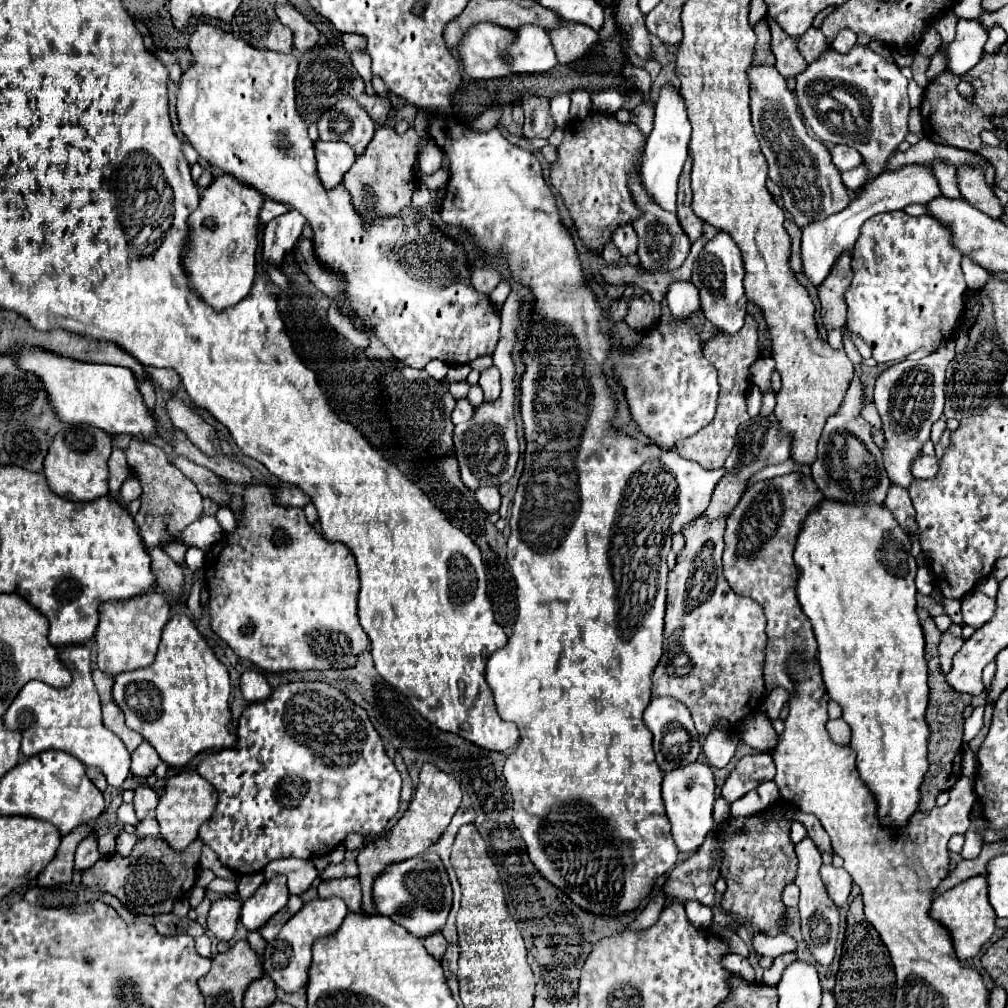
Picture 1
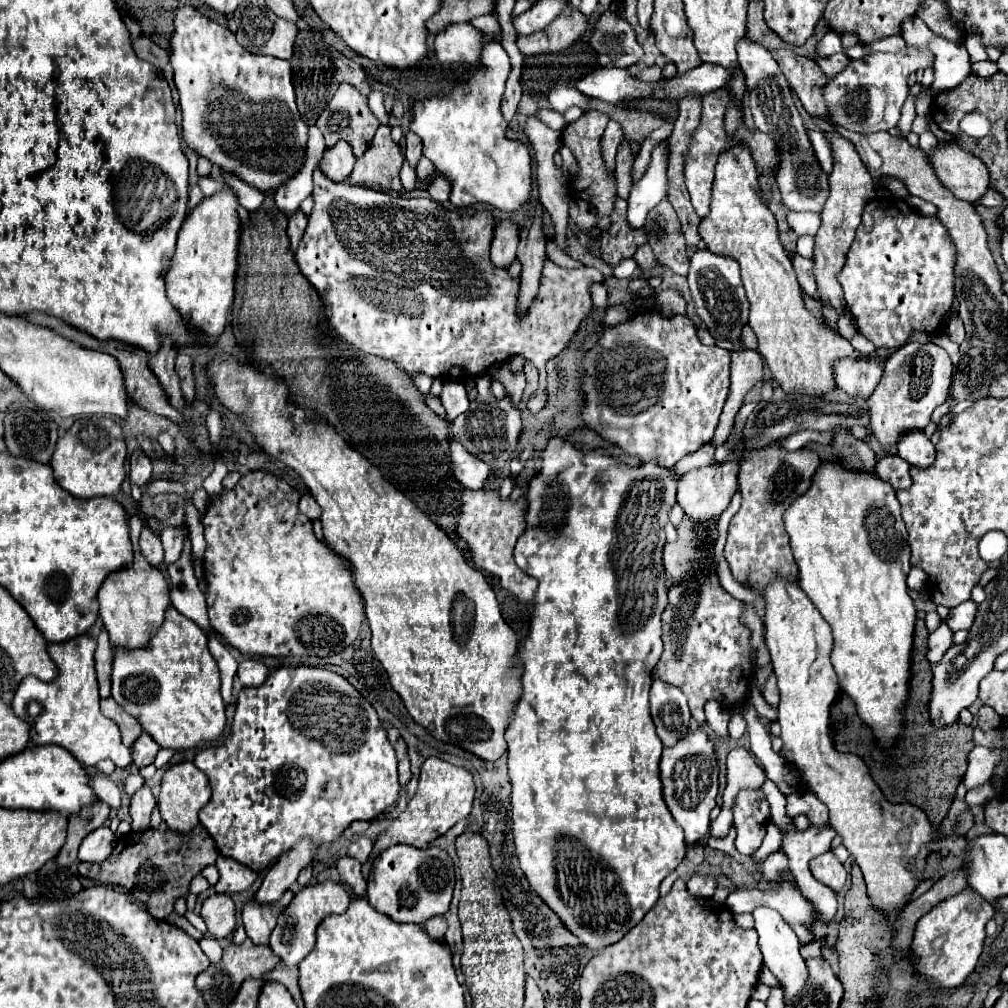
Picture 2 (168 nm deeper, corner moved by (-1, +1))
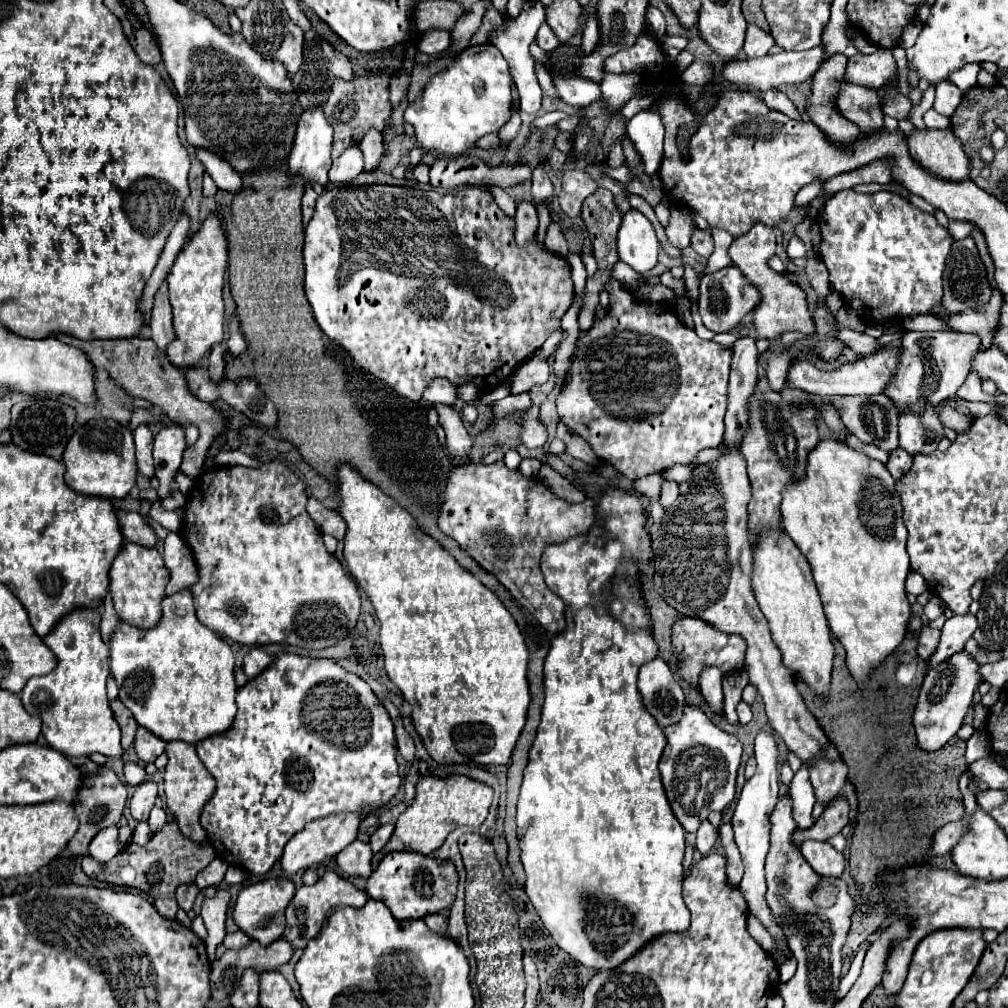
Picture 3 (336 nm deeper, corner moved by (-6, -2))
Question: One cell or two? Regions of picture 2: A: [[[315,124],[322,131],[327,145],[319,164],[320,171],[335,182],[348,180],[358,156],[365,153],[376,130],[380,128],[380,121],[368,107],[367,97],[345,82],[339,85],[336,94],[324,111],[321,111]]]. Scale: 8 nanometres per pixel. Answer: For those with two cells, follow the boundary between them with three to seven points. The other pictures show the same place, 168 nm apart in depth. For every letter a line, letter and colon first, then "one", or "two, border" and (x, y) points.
A: two, border (327, 148), (343, 139), (352, 149), (356, 158)

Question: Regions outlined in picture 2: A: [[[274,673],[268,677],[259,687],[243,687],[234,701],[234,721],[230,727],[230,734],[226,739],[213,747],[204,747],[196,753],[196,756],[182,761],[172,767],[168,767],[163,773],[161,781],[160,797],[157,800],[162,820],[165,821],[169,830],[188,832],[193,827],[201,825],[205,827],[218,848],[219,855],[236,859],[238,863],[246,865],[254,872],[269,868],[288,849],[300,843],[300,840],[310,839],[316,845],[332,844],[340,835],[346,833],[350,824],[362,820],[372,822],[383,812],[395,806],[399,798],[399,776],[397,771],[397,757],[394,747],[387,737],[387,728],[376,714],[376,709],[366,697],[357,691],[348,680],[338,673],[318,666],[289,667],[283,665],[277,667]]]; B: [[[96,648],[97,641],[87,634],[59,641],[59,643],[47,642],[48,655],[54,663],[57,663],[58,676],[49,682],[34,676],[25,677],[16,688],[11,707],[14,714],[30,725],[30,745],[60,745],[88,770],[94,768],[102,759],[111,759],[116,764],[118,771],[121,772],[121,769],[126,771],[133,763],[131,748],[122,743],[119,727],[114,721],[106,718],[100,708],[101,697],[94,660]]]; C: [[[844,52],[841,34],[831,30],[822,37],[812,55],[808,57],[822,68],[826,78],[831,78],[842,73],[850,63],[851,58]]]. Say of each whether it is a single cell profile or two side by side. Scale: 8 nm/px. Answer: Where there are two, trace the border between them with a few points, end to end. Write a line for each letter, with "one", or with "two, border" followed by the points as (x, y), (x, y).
A: two, border (191, 758), (193, 764), (207, 779), (210, 788), (210, 797), (198, 811), (199, 824)
B: one
C: two, border (843, 53), (841, 51), (824, 55), (815, 60)

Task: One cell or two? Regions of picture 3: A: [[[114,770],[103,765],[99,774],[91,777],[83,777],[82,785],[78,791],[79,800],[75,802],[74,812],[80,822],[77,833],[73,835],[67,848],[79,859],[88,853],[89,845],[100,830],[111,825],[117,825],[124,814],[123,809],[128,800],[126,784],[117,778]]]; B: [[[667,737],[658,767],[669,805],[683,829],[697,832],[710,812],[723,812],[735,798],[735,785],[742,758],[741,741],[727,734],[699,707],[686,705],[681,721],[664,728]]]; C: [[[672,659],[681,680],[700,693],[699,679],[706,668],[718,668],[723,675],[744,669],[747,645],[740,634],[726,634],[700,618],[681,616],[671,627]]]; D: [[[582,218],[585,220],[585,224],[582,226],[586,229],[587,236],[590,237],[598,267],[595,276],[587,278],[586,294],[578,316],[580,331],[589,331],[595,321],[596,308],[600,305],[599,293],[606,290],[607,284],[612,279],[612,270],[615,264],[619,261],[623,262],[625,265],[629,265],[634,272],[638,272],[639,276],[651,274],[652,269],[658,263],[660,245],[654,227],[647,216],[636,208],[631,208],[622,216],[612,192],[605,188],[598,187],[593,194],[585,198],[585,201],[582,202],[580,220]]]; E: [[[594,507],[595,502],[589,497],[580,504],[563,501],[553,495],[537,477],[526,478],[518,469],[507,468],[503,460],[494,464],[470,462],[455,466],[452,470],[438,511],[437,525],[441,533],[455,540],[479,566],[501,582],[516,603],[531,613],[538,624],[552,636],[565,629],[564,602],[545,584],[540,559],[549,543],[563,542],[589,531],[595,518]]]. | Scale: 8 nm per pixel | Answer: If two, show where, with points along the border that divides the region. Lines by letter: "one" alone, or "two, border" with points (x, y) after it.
A: one
B: one
C: one
D: two, border (622, 216), (615, 243), (617, 257), (620, 260)
E: one

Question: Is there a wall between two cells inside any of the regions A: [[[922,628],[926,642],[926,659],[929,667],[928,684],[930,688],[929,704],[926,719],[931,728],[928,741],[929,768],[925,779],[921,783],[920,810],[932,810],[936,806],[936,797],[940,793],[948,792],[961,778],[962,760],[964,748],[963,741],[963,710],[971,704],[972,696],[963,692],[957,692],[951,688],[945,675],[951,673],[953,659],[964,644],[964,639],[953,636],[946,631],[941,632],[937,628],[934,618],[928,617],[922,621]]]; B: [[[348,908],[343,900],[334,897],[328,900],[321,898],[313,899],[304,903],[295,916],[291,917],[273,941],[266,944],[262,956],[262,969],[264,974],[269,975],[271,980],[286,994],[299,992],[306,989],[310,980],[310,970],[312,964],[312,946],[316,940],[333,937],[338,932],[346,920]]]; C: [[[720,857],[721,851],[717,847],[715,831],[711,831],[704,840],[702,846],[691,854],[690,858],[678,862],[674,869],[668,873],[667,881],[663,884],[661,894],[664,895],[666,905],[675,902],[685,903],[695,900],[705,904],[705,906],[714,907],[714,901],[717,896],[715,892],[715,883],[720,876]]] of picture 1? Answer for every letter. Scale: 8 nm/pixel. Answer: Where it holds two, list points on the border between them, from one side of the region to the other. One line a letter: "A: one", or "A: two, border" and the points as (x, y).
A: two, border (944, 633), (938, 643), (937, 655), (940, 667), (945, 674)
B: one
C: one

